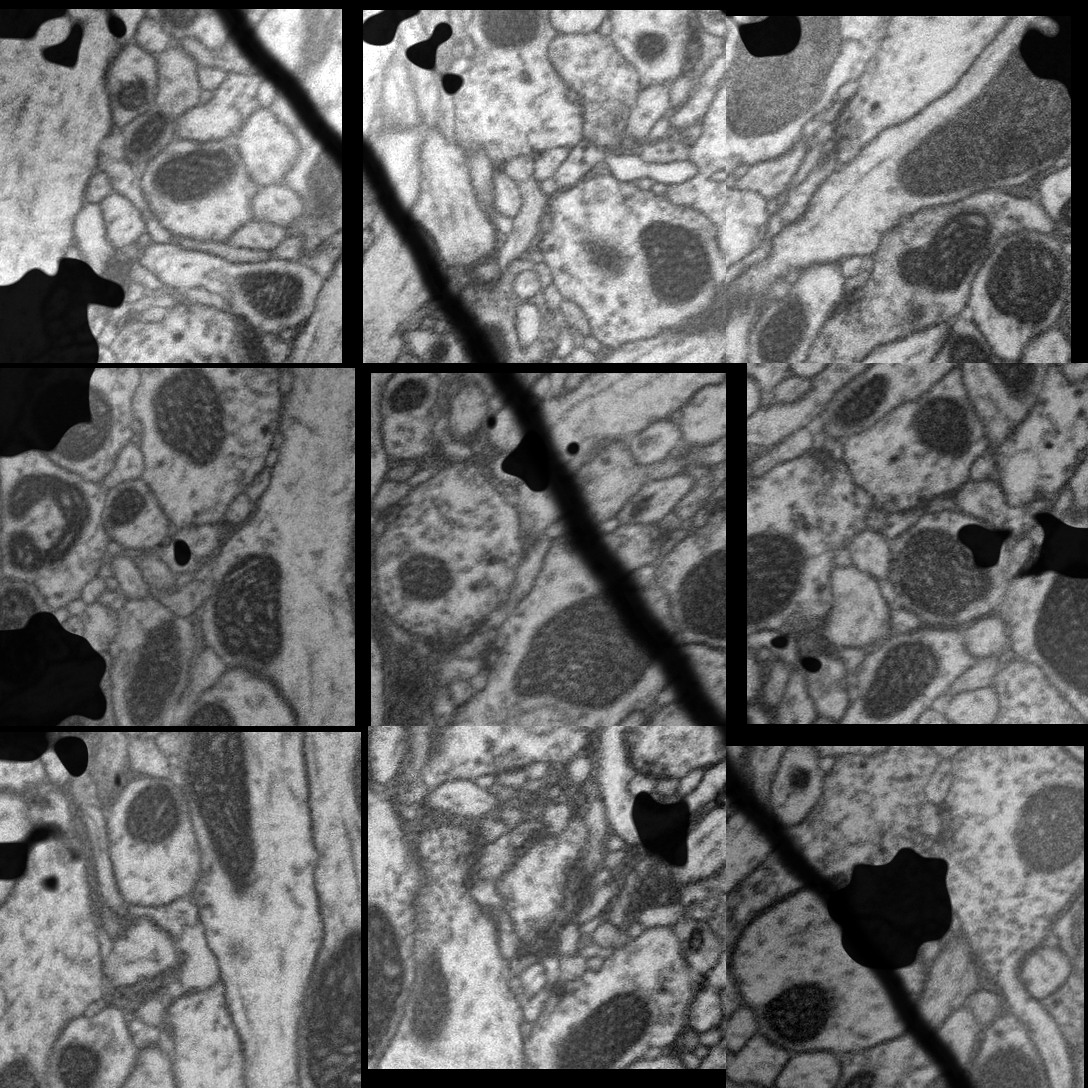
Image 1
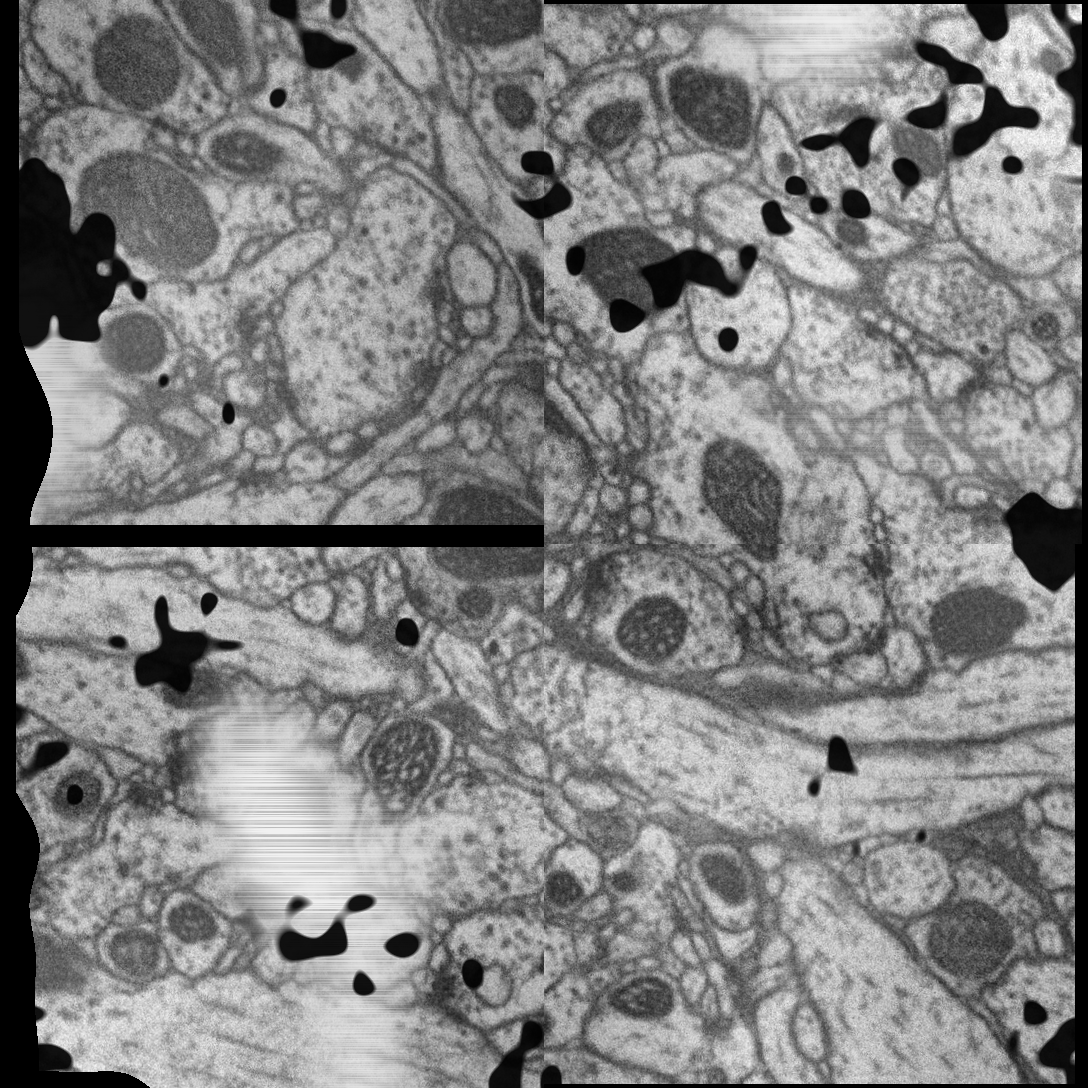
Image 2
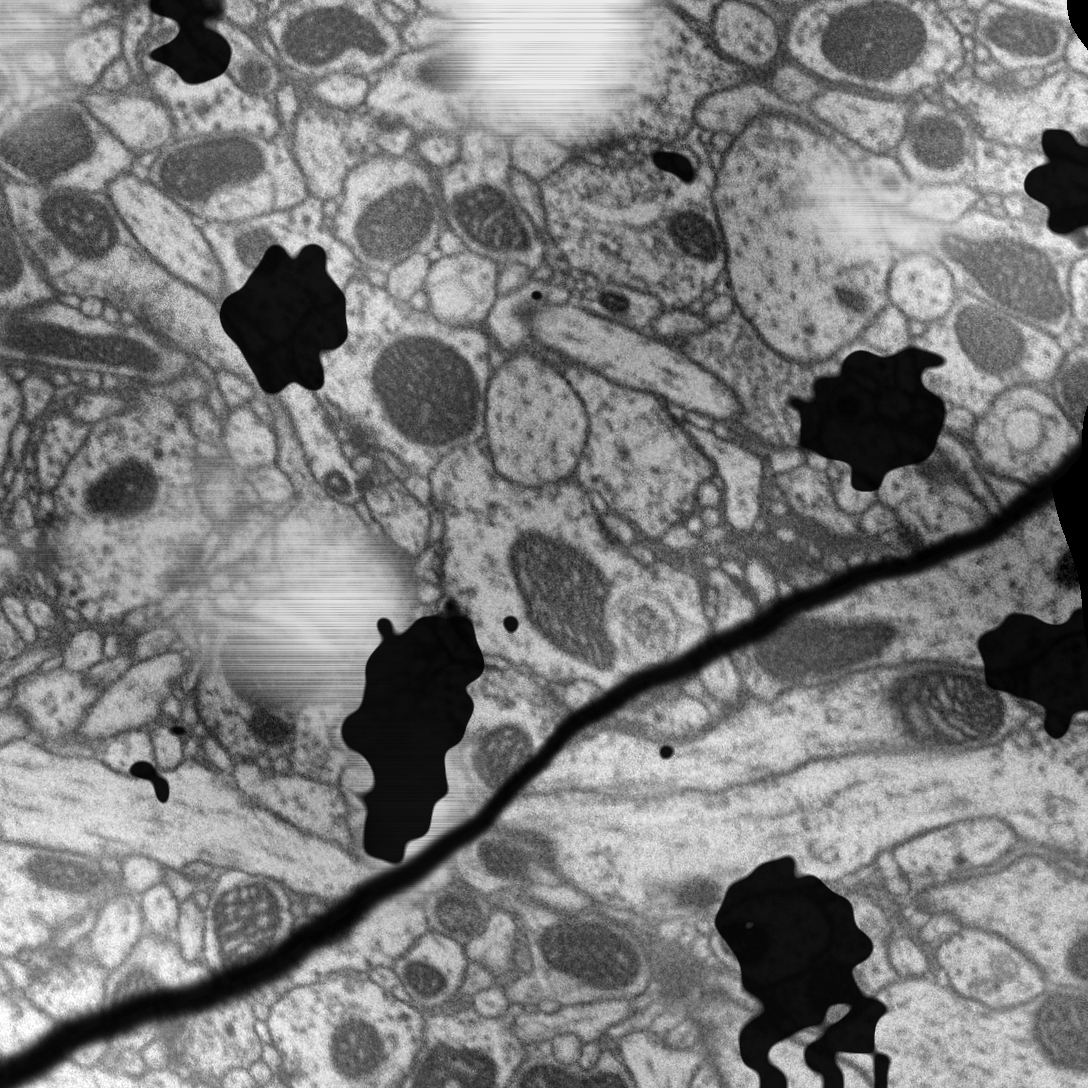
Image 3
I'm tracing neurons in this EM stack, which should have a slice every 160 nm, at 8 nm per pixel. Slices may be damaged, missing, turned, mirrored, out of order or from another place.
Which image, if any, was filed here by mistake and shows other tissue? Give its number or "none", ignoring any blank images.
none

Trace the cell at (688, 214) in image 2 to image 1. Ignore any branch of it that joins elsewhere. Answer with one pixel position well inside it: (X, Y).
(857, 618)

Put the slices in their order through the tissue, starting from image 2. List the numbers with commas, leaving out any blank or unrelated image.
2, 3, 1

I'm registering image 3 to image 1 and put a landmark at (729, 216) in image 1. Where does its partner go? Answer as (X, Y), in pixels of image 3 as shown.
(50, 433)

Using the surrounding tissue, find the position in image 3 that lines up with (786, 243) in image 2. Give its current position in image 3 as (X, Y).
(573, 337)

